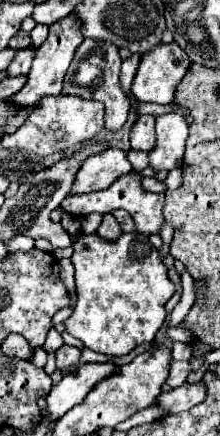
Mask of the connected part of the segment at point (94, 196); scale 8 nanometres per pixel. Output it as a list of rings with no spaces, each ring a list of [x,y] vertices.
[[[127,173],[123,177],[119,177],[109,189],[103,189],[103,191],[95,191],[95,193],[85,193],[85,195],[67,195],[67,199],[61,203],[63,211],[75,215],[75,217],[85,217],[89,213],[111,213],[113,207],[121,207],[125,209],[135,225],[137,225],[137,231],[139,233],[145,233],[145,235],[153,235],[153,233],[159,233],[159,227],[163,223],[163,203],[165,203],[165,195],[163,193],[151,193],[151,191],[145,191],[143,185],[141,185],[141,175],[139,173]]]

